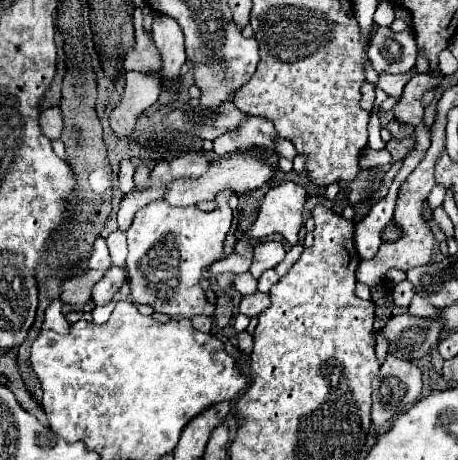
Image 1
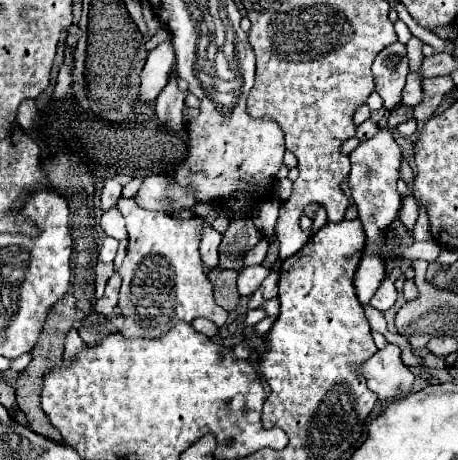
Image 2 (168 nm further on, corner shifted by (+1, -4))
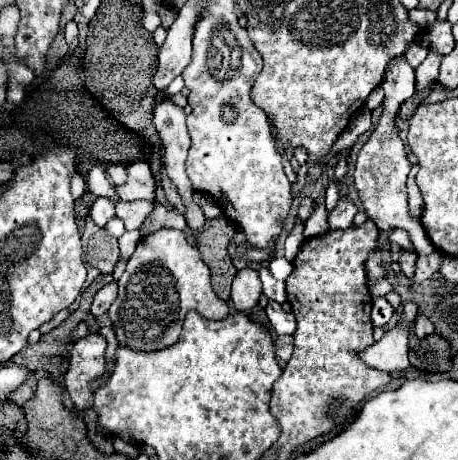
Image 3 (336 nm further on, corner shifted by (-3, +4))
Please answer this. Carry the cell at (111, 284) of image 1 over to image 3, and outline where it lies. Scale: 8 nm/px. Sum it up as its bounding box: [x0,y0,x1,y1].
[91,282,117,316]

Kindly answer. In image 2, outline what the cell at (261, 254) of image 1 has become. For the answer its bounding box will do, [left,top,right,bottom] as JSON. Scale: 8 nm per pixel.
[237,264,271,296]

